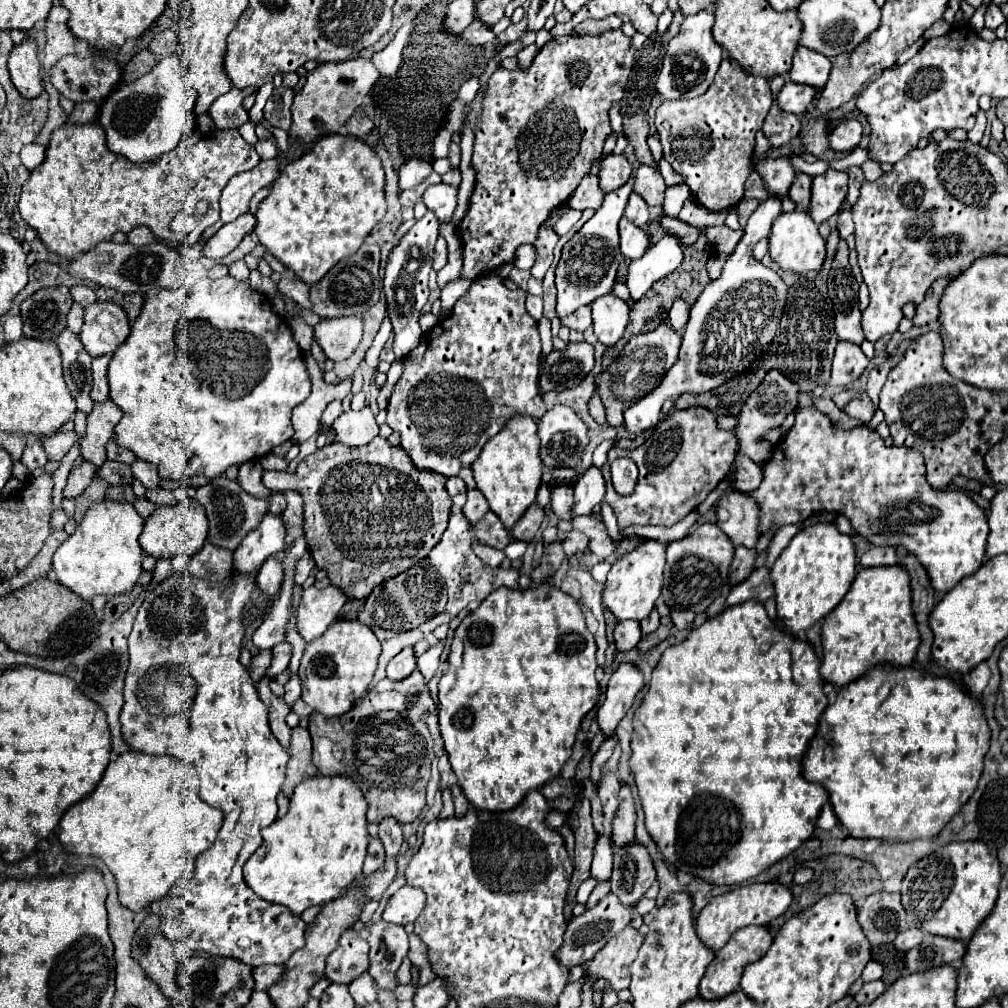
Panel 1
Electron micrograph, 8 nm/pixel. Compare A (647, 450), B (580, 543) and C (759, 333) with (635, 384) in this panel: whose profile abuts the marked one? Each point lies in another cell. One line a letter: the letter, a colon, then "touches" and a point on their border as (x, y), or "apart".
A: apart
B: apart
C: touches (658, 384)

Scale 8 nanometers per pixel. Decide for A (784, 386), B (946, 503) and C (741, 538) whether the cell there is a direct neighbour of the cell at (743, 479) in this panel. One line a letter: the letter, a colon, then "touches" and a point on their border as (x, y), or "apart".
A: touches (749, 458)
B: touches (761, 481)
C: touches (740, 490)

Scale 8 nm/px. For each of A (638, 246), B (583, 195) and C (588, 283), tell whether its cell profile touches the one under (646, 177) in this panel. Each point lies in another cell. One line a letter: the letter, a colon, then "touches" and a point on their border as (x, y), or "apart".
A: apart
B: apart
C: touches (633, 183)

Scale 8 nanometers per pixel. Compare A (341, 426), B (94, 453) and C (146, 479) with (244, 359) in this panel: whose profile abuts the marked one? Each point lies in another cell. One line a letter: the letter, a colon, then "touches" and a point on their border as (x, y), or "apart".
A: apart
B: touches (120, 418)
C: touches (153, 464)

